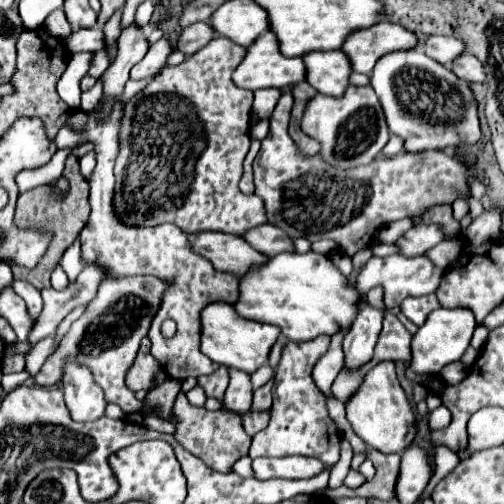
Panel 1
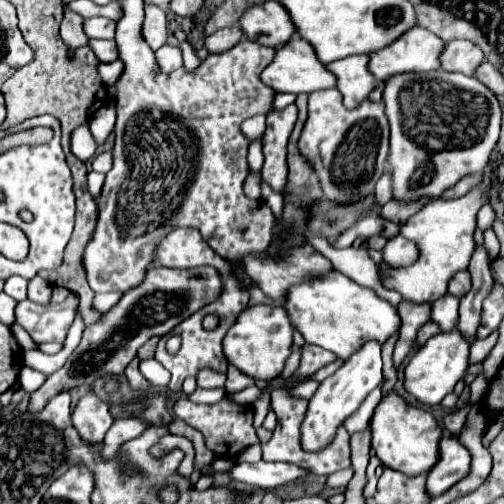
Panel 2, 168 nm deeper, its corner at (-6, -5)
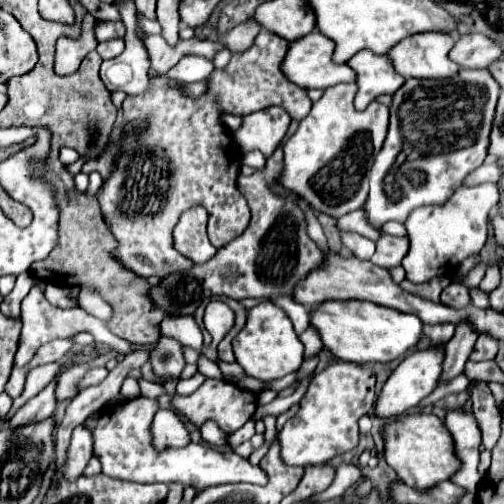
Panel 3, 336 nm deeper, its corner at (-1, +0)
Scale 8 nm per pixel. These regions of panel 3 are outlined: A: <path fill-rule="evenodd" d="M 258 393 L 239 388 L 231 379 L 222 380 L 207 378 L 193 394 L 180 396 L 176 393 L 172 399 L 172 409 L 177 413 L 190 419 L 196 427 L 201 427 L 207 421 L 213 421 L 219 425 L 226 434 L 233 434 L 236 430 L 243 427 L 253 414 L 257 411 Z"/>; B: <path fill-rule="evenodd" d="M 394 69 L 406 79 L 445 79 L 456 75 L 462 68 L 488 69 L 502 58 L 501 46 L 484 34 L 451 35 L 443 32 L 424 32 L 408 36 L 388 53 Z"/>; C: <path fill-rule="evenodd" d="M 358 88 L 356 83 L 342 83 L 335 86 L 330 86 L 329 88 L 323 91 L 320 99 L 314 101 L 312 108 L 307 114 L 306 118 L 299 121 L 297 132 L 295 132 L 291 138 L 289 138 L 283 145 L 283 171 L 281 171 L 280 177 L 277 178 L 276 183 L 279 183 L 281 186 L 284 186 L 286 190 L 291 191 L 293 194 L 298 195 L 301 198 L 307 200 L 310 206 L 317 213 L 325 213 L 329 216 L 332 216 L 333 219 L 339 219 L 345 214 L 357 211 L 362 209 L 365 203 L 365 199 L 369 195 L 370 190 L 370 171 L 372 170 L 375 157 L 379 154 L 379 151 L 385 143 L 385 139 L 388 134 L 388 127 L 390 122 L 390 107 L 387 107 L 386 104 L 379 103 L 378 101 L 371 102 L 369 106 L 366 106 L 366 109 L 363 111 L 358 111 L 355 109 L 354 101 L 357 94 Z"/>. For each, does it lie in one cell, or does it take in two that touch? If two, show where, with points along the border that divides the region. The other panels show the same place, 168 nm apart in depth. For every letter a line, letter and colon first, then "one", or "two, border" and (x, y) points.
A: one
B: two, border (457, 36), (453, 47), (448, 53), (448, 57), (462, 67)
C: one

